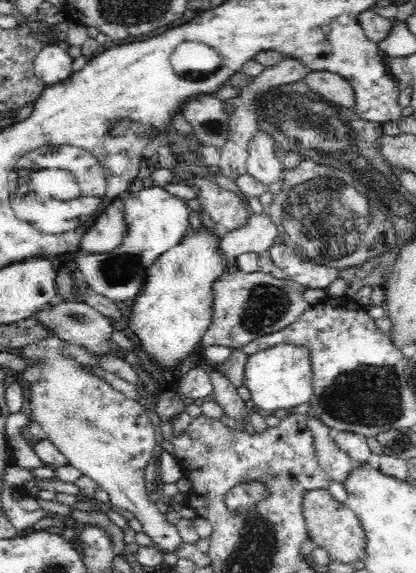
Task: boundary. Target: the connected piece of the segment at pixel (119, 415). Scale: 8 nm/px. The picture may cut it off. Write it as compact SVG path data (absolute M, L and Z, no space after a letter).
M57 336L24 346L16 350L21 358L37 358L41 363L21 371L23 381L27 381L29 389L29 405L31 406L31 420L37 423L47 439L68 459L68 464L78 469L84 476L91 478L99 488L109 494L113 505L120 509L127 509L142 524L142 531L147 533L163 553L175 553L183 545L176 525L167 522L165 514L159 512L155 502L147 494L145 486L145 467L153 457L155 445L160 441L159 432L153 415L125 394L115 390L97 375L92 374L81 363L62 357L62 340Z

